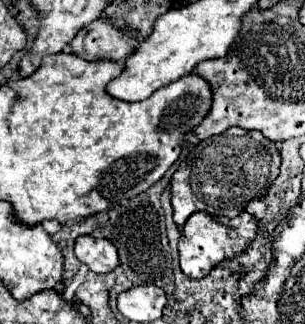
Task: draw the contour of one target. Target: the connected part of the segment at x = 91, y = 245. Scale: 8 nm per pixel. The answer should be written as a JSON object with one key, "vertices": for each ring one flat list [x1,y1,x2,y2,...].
{"vertices":[[82,235,76,239,74,253,94,273,110,273,118,267,118,251,108,239]]}

